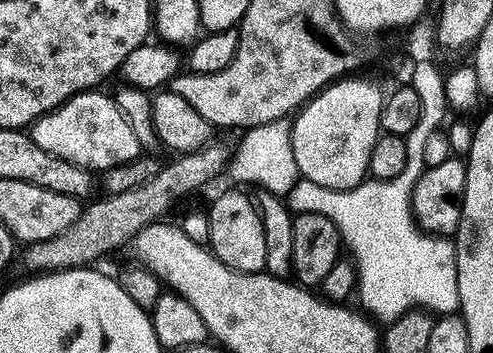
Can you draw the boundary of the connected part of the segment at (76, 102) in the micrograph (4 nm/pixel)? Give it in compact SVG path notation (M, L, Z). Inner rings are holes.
M89 91L71 97L60 109L31 126L30 135L42 151L50 151L50 155L58 155L89 171L113 169L136 161L142 155L134 127L130 127L115 100L109 94L107 97L104 91Z

